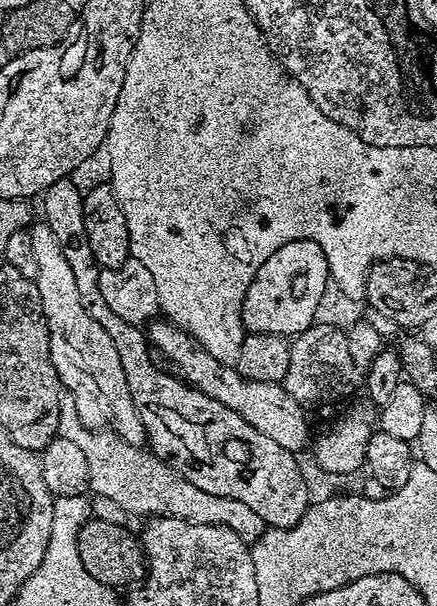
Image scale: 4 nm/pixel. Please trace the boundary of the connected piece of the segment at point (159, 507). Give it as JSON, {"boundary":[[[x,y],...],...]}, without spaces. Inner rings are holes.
{"boundary":[[[74,411],[59,414],[58,432],[61,438],[72,442],[82,451],[85,460],[92,457],[92,461],[98,465],[94,467],[92,463],[86,463],[88,483],[96,483],[94,491],[97,496],[119,505],[126,513],[135,513],[141,519],[175,517],[193,525],[217,525],[221,529],[231,529],[243,543],[253,543],[264,530],[260,517],[244,507],[244,503],[236,503],[227,497],[208,495],[208,491],[192,487],[192,483],[179,477],[145,448],[112,439],[111,434],[106,431],[88,430]],[[94,469],[96,475],[93,475]]]}

